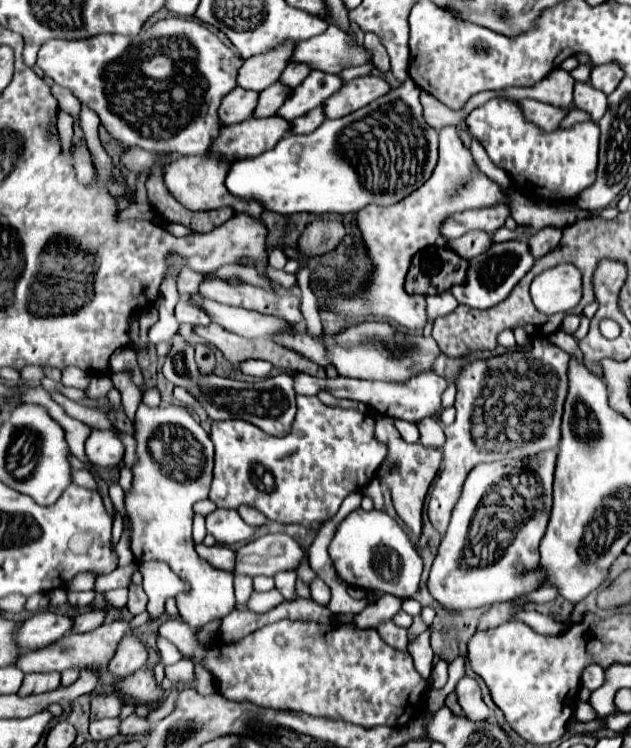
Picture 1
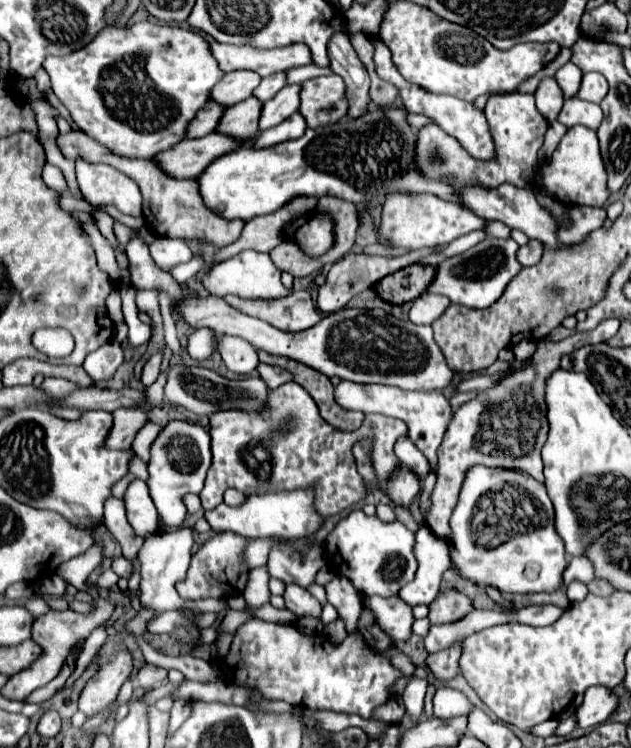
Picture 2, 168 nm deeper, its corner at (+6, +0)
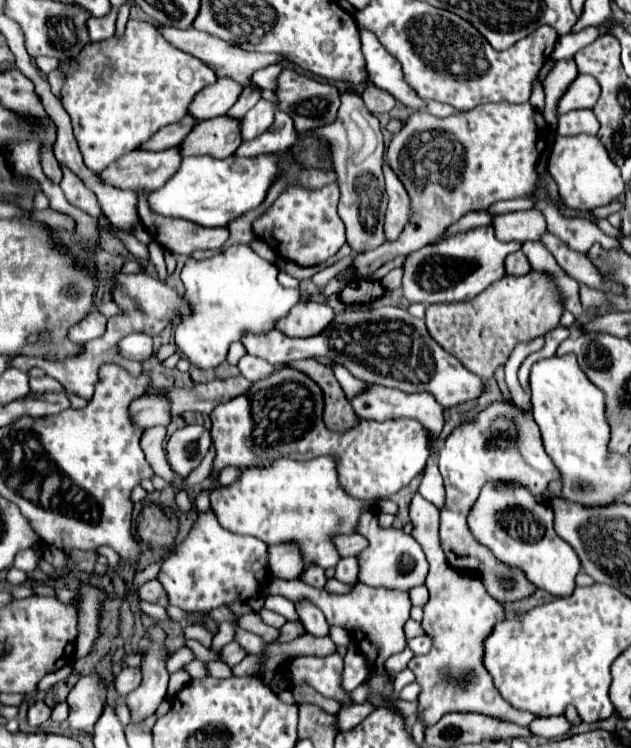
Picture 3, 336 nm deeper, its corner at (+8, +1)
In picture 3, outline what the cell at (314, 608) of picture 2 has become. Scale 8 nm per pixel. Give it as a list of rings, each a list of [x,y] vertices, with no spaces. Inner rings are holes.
[[[297,600],[295,602],[295,610],[299,614],[299,620],[301,624],[305,626],[305,630],[313,636],[327,636],[329,634],[329,624],[323,616],[323,612],[311,602],[311,600]]]

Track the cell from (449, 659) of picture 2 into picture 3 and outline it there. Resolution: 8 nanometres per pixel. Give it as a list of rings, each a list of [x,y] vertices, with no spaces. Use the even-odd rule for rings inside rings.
[[[419,492],[413,496],[409,506],[411,522],[415,524],[413,538],[421,544],[427,562],[427,588],[429,602],[423,606],[423,630],[433,636],[433,648],[425,656],[413,656],[409,670],[415,674],[423,692],[419,696],[419,714],[425,724],[435,724],[445,712],[465,710],[465,712],[483,712],[489,716],[499,716],[503,720],[515,722],[519,726],[529,726],[537,714],[517,710],[509,706],[493,686],[491,676],[481,664],[483,658],[483,640],[489,636],[497,620],[505,618],[505,612],[497,600],[493,600],[479,578],[463,578],[455,568],[449,568],[445,554],[439,546],[439,508],[433,508]]]

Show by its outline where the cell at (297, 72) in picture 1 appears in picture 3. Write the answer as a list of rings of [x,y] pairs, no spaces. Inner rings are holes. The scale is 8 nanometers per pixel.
[[[247,86],[247,88],[241,92],[239,100],[233,104],[233,108],[229,110],[229,116],[243,118],[243,116],[257,104],[259,98],[261,98],[261,90],[255,88],[255,86]]]

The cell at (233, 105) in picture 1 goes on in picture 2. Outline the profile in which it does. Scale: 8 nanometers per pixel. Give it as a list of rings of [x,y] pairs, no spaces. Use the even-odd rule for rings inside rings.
[[[207,101],[207,105],[203,105],[197,115],[189,121],[187,125],[187,133],[185,133],[185,139],[197,139],[197,137],[205,137],[207,133],[215,131],[215,123],[219,121],[223,113],[223,107],[221,105],[215,105],[215,101]]]

